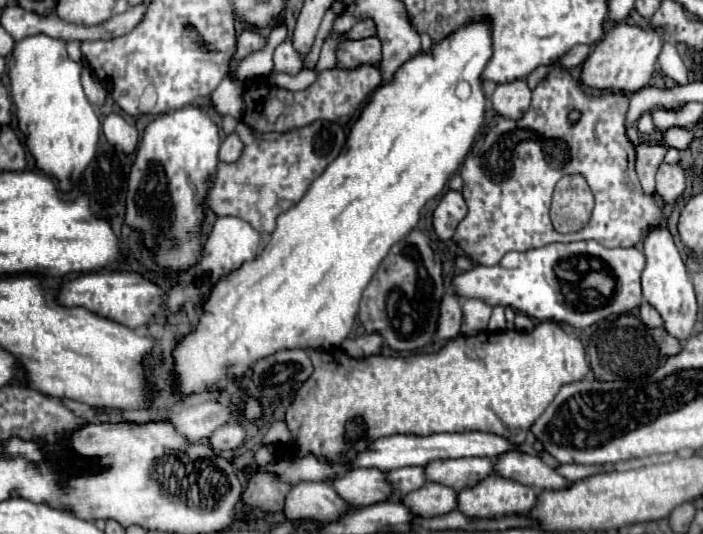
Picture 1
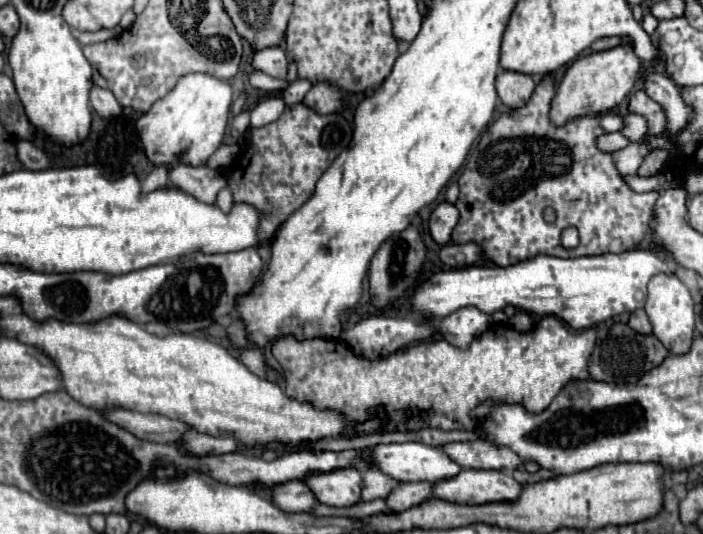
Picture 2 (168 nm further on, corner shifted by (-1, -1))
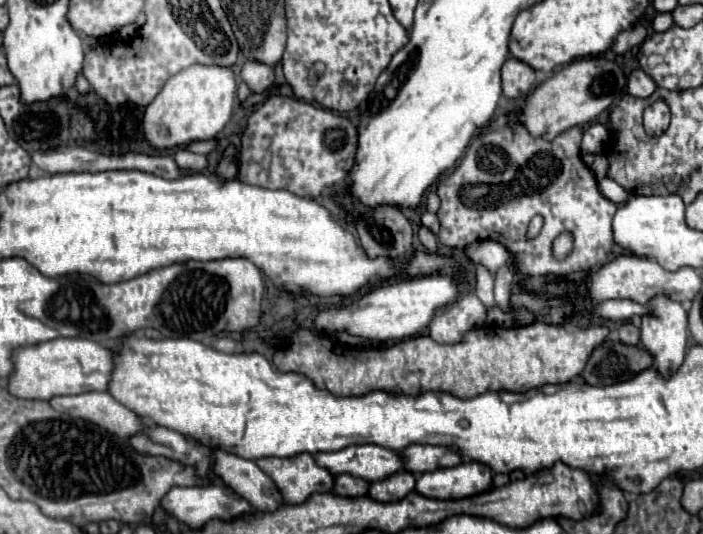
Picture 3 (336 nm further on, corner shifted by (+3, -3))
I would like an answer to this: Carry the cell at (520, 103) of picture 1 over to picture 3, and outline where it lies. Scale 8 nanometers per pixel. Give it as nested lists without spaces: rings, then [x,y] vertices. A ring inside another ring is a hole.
[[[508,58],[502,66],[502,94],[510,100],[526,96],[534,86],[534,70],[524,62]]]

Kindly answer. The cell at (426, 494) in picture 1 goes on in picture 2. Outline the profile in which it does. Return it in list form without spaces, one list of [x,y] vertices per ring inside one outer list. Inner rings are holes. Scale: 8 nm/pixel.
[[[400,482],[400,486],[396,486],[392,494],[388,494],[386,504],[390,510],[402,512],[424,502],[430,496],[432,496],[432,486],[428,482]]]

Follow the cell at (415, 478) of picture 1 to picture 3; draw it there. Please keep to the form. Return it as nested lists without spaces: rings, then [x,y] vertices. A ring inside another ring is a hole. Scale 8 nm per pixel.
[[[338,474],[336,476],[336,484],[334,484],[334,494],[338,496],[348,496],[348,498],[358,498],[358,496],[366,496],[370,488],[370,482],[350,476],[350,474]]]

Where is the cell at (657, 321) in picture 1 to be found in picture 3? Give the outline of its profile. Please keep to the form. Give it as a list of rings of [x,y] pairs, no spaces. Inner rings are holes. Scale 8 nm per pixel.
[[[624,322],[624,324],[620,326],[618,334],[620,334],[620,340],[622,340],[624,344],[632,344],[632,346],[640,344],[640,330],[638,330],[632,322]]]

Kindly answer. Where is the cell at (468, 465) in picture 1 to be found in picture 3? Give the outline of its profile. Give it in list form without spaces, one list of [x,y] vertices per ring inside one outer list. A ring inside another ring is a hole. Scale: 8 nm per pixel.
[[[378,444],[348,446],[338,452],[318,452],[314,460],[332,474],[352,474],[368,482],[380,482],[404,468],[404,458],[396,450]]]

